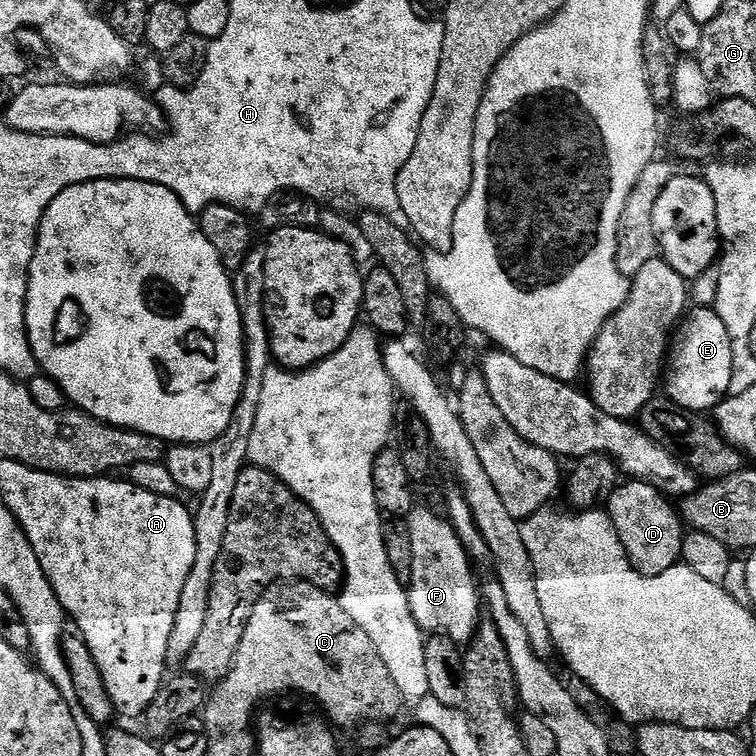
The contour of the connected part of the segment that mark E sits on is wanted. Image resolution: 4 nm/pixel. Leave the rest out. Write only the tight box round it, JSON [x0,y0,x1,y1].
[662,307,734,414]

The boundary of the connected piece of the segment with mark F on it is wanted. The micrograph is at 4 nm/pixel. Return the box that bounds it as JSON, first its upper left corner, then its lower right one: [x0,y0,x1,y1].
[406,507,482,646]

